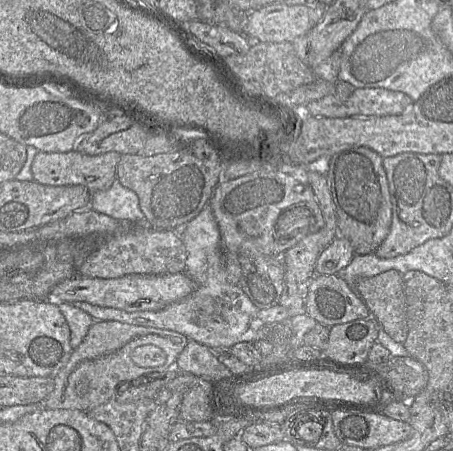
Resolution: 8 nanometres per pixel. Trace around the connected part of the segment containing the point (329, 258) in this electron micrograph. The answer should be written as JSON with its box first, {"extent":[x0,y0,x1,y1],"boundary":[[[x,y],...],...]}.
{"extent":[314,236,355,275],"boundary":[[[337,236],[318,256],[314,273],[319,275],[337,274],[350,264],[355,252],[350,242]]]}

